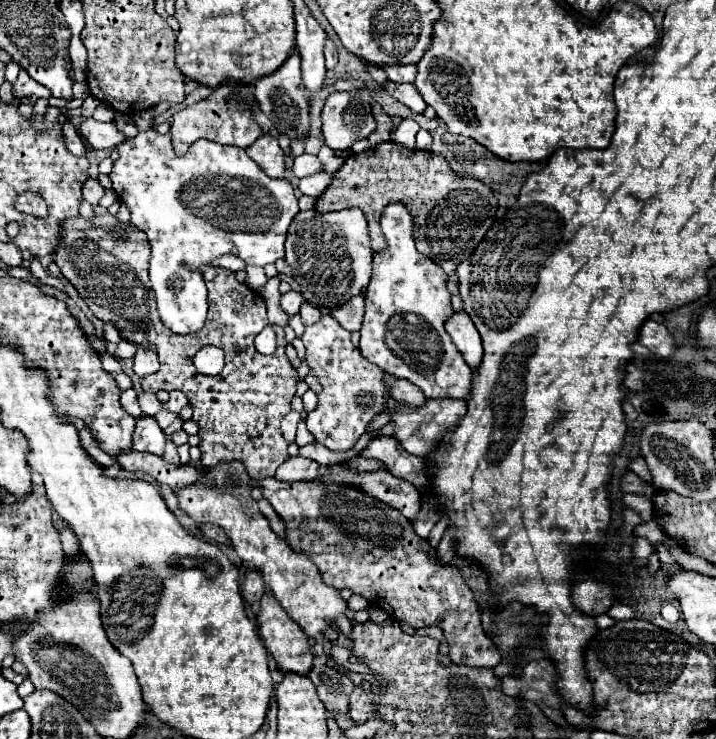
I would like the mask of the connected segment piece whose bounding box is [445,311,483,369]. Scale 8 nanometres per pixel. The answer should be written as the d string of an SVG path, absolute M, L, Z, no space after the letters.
M455 311L447 321L445 321L445 329L451 335L453 343L457 345L457 349L461 351L461 355L465 357L467 365L473 369L479 365L479 359L483 357L483 347L481 347L481 337L475 329L475 325L471 323L471 317L465 311Z

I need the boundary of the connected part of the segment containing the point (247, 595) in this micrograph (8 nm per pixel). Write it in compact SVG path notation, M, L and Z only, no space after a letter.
M247 571L247 573L245 573L243 587L241 587L241 595L243 595L243 599L251 605L251 603L259 601L263 593L265 593L265 583L263 583L259 571Z

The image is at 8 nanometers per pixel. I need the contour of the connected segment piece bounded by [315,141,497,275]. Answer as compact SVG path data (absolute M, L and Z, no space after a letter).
M393 141L371 147L359 155L349 155L349 159L345 159L341 169L333 175L331 185L317 199L315 209L319 213L347 207L363 209L369 221L371 247L377 253L387 247L387 241L379 229L379 219L389 203L403 203L411 211L415 221L413 239L417 251L433 259L433 263L437 263L447 275L453 275L457 263L471 255L471 251L479 245L483 235L495 223L497 211L497 199L485 183L455 175L441 155L407 149Z

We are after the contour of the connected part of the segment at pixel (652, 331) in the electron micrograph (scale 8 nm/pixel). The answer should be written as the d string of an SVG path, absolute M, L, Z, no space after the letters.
M653 319L643 323L643 327L639 331L639 343L663 359L671 357L671 353L675 351L675 341L673 341L671 333L665 329L665 325L661 325Z

